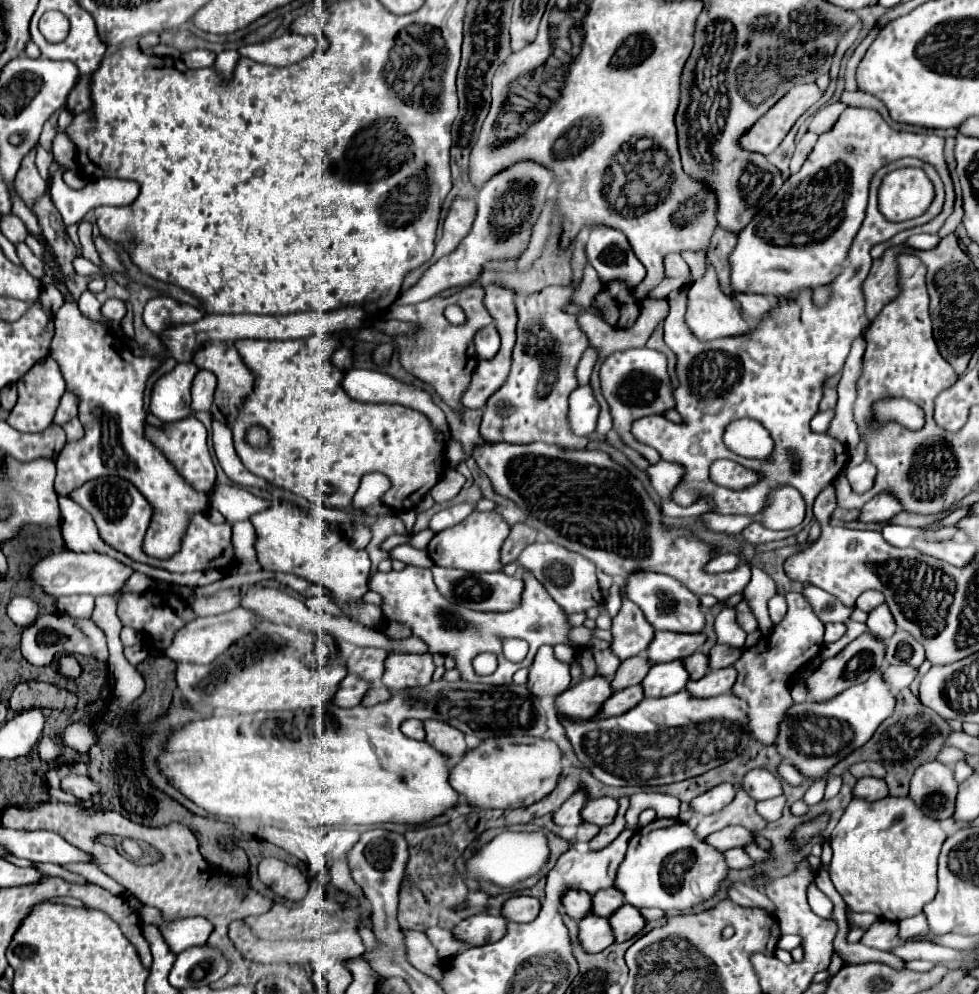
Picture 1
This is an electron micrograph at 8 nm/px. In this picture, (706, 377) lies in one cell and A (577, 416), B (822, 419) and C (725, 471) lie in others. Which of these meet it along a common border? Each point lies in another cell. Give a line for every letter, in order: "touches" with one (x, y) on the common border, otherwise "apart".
A: apart
B: touches (812, 429)
C: touches (740, 464)

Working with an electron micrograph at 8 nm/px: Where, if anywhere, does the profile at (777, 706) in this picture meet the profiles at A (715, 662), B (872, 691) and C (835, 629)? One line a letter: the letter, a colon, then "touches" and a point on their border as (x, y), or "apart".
A: touches (739, 657)
B: touches (783, 722)
C: touches (823, 633)

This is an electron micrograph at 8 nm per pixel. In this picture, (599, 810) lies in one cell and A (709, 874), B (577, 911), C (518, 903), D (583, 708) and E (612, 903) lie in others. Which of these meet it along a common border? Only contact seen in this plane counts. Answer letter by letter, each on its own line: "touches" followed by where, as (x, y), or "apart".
A: apart
B: apart
C: apart
D: apart
E: apart

